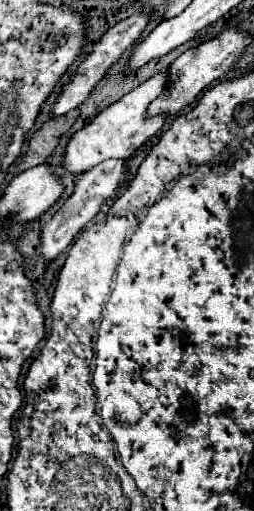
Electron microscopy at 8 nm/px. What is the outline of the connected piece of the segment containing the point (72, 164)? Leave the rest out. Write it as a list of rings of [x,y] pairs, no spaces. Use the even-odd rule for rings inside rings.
[[[159,71],[151,79],[135,87],[131,93],[123,95],[119,101],[109,105],[105,111],[101,111],[89,125],[85,125],[69,139],[65,153],[65,167],[71,173],[81,173],[89,171],[91,167],[95,167],[105,159],[129,159],[137,147],[141,147],[149,137],[153,137],[163,127],[165,115],[147,117],[147,107],[155,97],[163,95],[165,87],[167,87],[167,71]]]

